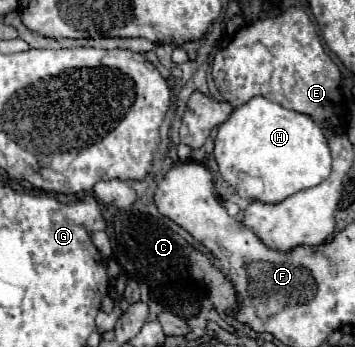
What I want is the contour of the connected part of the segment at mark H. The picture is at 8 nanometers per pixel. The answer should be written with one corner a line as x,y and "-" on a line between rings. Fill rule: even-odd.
254,97
234,109
228,121
218,127
214,157
220,175
238,191
238,195
266,203
278,203
292,193
322,183
332,169
332,157
322,129
310,117
284,109
266,97
-
248,179
260,183
260,193
246,193

